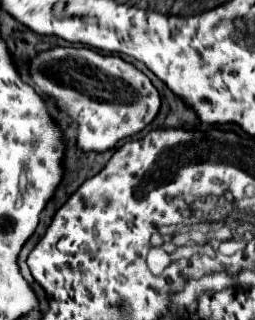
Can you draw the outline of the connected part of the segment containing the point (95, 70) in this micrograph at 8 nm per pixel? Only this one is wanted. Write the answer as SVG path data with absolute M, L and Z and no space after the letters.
M57 46L29 60L29 78L51 96L57 108L77 126L77 146L83 152L105 152L121 138L141 132L157 116L161 98L151 80L121 56L101 54L91 48Z

